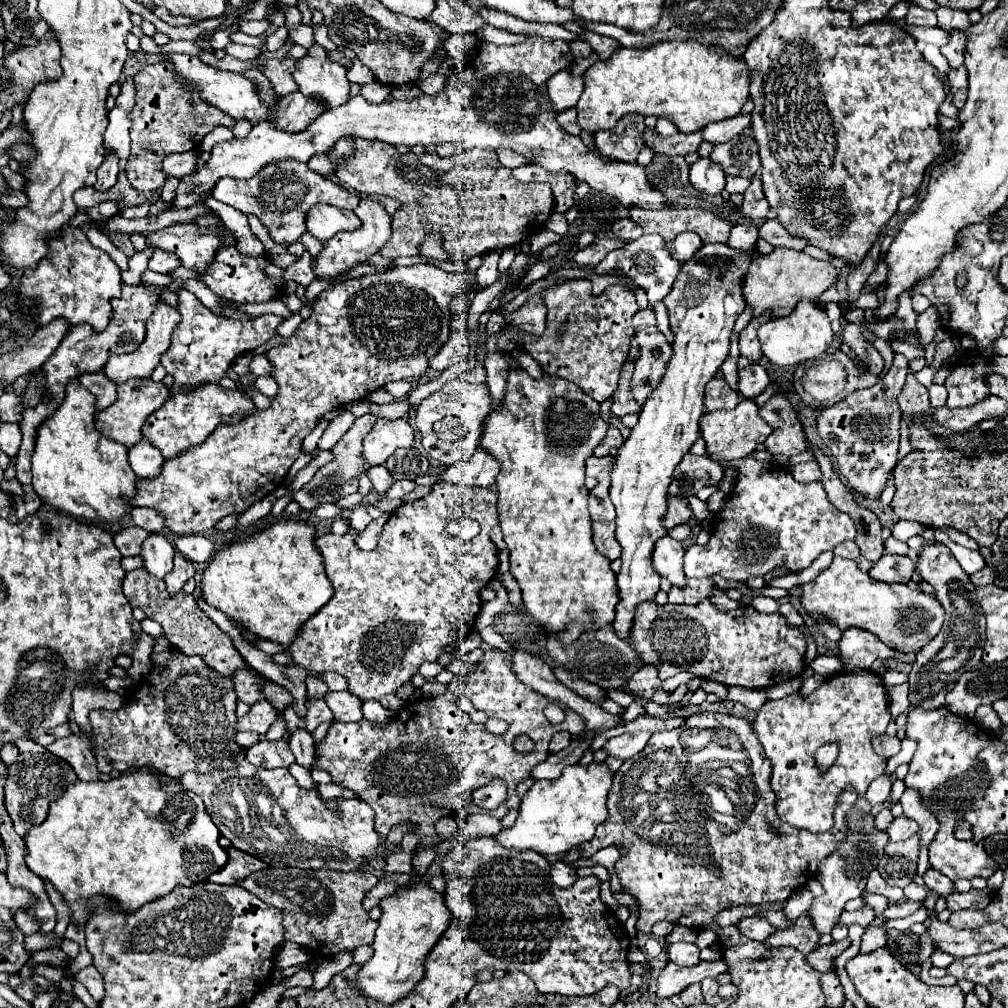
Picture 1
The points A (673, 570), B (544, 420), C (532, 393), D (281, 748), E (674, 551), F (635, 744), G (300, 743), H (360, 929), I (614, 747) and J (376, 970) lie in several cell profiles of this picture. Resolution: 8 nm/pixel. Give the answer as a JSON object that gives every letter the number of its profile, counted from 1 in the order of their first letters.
{"A":1,"B":2,"C":2,"D":3,"E":1,"F":4,"G":5,"H":6,"I":4,"J":7}

